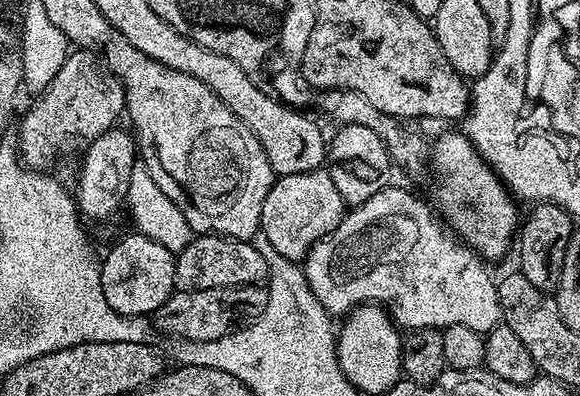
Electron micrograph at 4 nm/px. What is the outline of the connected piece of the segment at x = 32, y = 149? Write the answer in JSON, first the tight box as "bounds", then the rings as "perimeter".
{"bounds":[18,50,125,170],"perimeter":[[[88,50],[69,51],[62,70],[54,74],[47,88],[37,95],[40,97],[36,105],[25,114],[18,127],[18,151],[27,168],[48,170],[56,152],[79,149],[85,142],[97,140],[119,121],[116,120],[119,116],[125,115],[124,85],[118,76],[109,75],[101,61],[92,55]]]}

